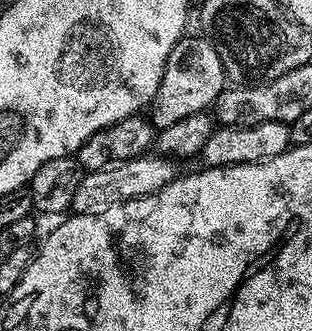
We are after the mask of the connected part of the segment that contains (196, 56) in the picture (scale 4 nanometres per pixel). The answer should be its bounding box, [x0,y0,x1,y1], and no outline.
[151,35,227,129]

